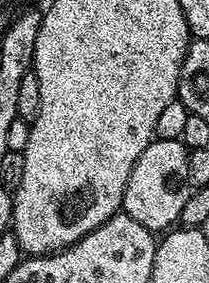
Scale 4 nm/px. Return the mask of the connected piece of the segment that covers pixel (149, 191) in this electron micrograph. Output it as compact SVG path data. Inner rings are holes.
M155 138L145 152L141 152L137 164L133 164L133 172L125 188L122 213L153 232L174 227L179 222L181 208L185 208L193 193L190 160L187 145L182 140Z

